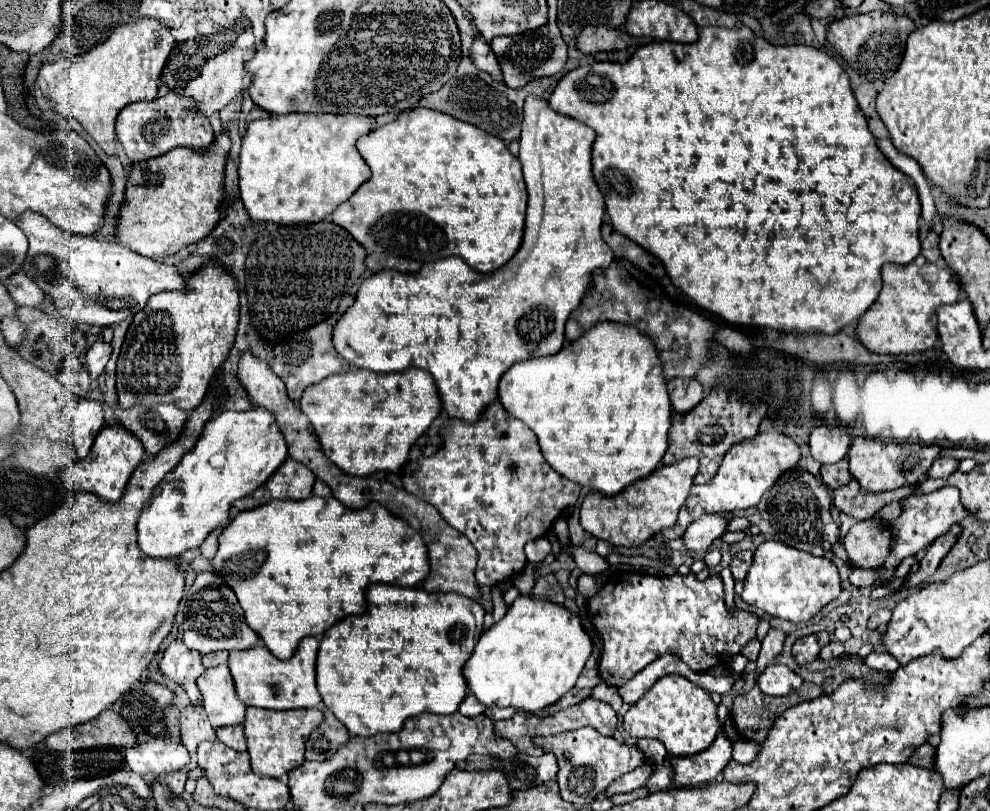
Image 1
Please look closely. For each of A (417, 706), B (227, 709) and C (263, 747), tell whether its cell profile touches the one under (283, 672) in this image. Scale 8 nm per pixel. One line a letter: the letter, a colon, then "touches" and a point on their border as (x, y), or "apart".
A: touches (315, 673)
B: touches (234, 686)
C: touches (282, 710)

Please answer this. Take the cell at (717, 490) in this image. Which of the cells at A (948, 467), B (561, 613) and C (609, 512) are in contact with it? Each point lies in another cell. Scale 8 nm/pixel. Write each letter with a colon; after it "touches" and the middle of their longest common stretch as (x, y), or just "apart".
A: apart
B: apart
C: touches (677, 513)

